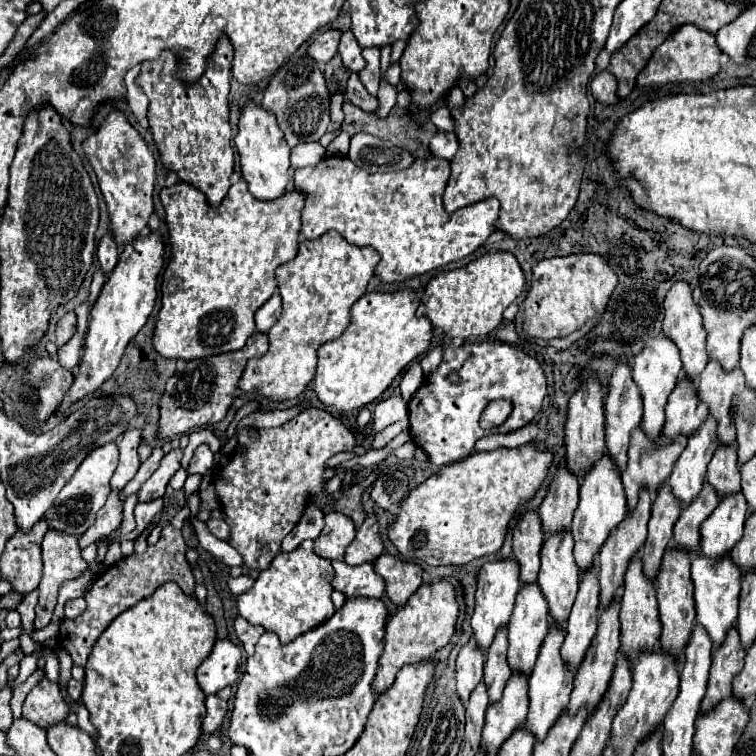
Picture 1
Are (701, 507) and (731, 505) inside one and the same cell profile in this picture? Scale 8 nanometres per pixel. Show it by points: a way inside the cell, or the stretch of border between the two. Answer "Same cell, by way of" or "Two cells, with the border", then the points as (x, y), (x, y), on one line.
Two cells, with the border (700, 554), (701, 536), (699, 527), (703, 524), (703, 521), (707, 520), (707, 517), (711, 516), (715, 507), (719, 504), (720, 498)

